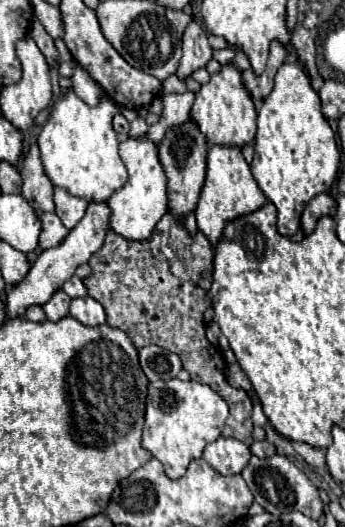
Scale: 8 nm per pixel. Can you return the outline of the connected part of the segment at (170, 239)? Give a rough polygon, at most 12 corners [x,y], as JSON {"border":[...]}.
{"border":[[166,213],[144,243],[108,231],[88,293],[134,347],[182,359],[252,445],[252,401],[204,333],[214,253]]}

